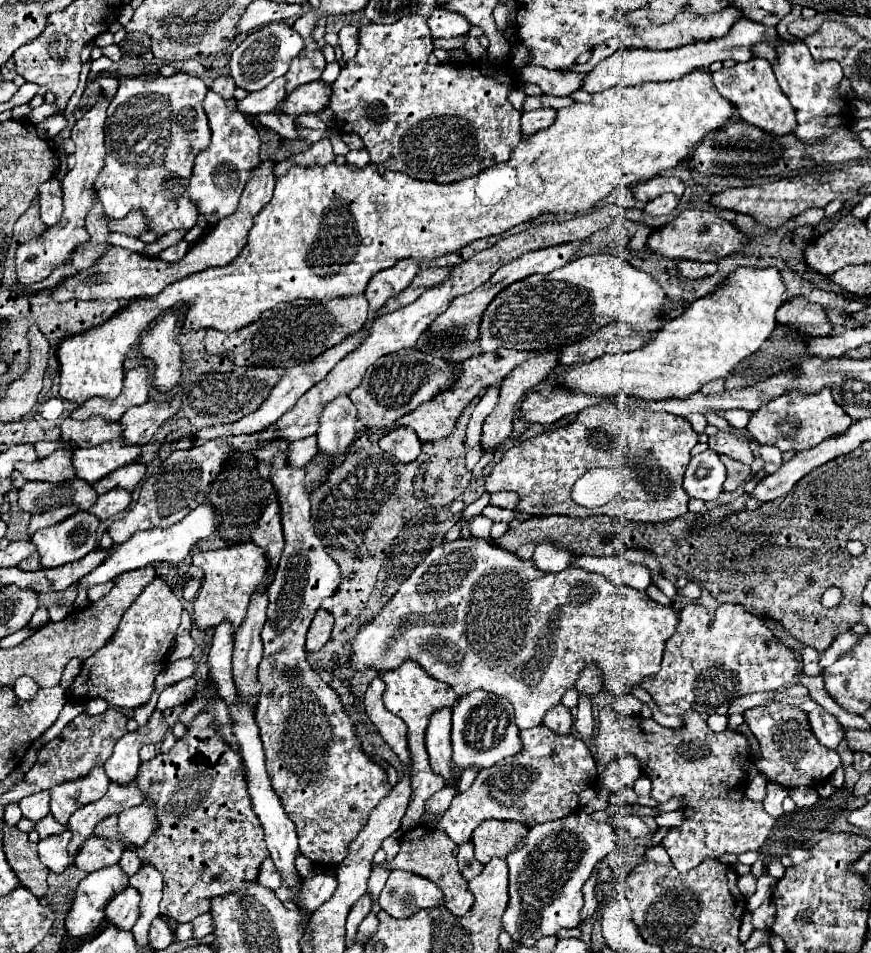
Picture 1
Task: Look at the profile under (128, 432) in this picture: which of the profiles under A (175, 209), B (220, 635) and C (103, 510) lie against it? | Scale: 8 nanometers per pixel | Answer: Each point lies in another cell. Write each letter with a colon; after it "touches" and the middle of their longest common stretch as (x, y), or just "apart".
A: apart
B: apart
C: apart

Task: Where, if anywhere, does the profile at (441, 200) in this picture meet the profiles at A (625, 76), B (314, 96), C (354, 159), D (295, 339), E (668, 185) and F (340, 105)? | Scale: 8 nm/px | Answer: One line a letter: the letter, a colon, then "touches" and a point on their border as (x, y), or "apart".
A: touches (647, 82)
B: apart
C: touches (354, 167)
D: touches (280, 303)
E: touches (649, 178)
F: touches (438, 181)

